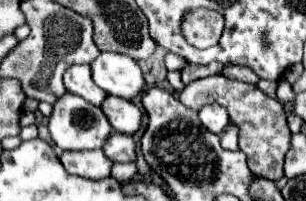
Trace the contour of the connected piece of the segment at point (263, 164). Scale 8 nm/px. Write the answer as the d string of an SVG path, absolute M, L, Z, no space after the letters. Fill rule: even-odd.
M216 74L216 76L208 76L208 78L190 82L180 92L180 102L196 112L206 104L224 106L228 110L230 122L238 128L240 150L248 156L250 170L268 180L280 180L284 176L282 158L290 150L290 130L286 124L286 114L284 114L284 108L280 106L280 102L276 102L274 98L268 98L258 86ZM276 154L280 154L280 160L272 160Z

